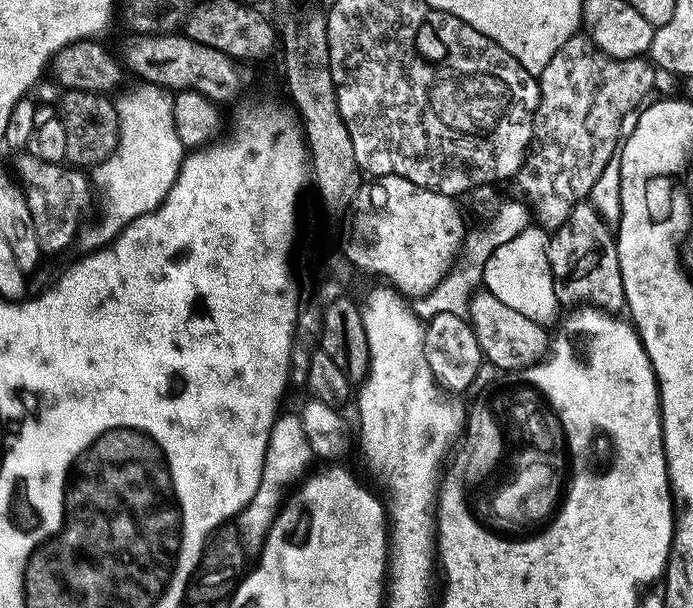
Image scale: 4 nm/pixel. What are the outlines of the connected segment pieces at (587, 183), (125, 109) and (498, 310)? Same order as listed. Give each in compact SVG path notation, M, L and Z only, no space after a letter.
M584 34L571 36L562 50L550 58L546 70L542 70L538 77L540 106L536 109L534 121L534 147L518 173L520 188L525 196L523 199L528 204L532 203L535 221L541 228L561 228L566 218L570 218L574 206L585 203L591 197L594 182L598 182L602 170L606 170L606 164L612 162L617 153L622 138L620 120L627 118L631 108L639 109L653 95L651 92L656 84L656 76L657 69L647 59L635 56L619 60L608 56L599 51L596 43Z
M144 86L144 89L136 90L115 103L116 113L120 115L119 146L111 158L94 172L104 187L109 210L116 215L104 220L104 232L108 238L116 237L130 221L155 211L179 178L186 149L174 126L172 101L173 97L165 89Z
M485 290L471 293L467 301L466 319L472 325L474 338L478 340L481 357L487 363L489 360L494 367L501 368L499 371L504 374L528 368L541 359L550 346L549 333L544 333L545 325L518 314L513 307L506 306L494 294Z

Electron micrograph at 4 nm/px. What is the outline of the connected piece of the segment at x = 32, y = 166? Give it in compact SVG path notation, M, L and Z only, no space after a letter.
M32 152L26 155L20 162L20 174L25 180L25 187L36 190L31 192L27 205L34 221L39 248L46 256L58 254L73 242L82 213L88 208L84 203L84 183L89 181L89 177L72 168L67 169L67 174L62 174L61 165L47 163Z

